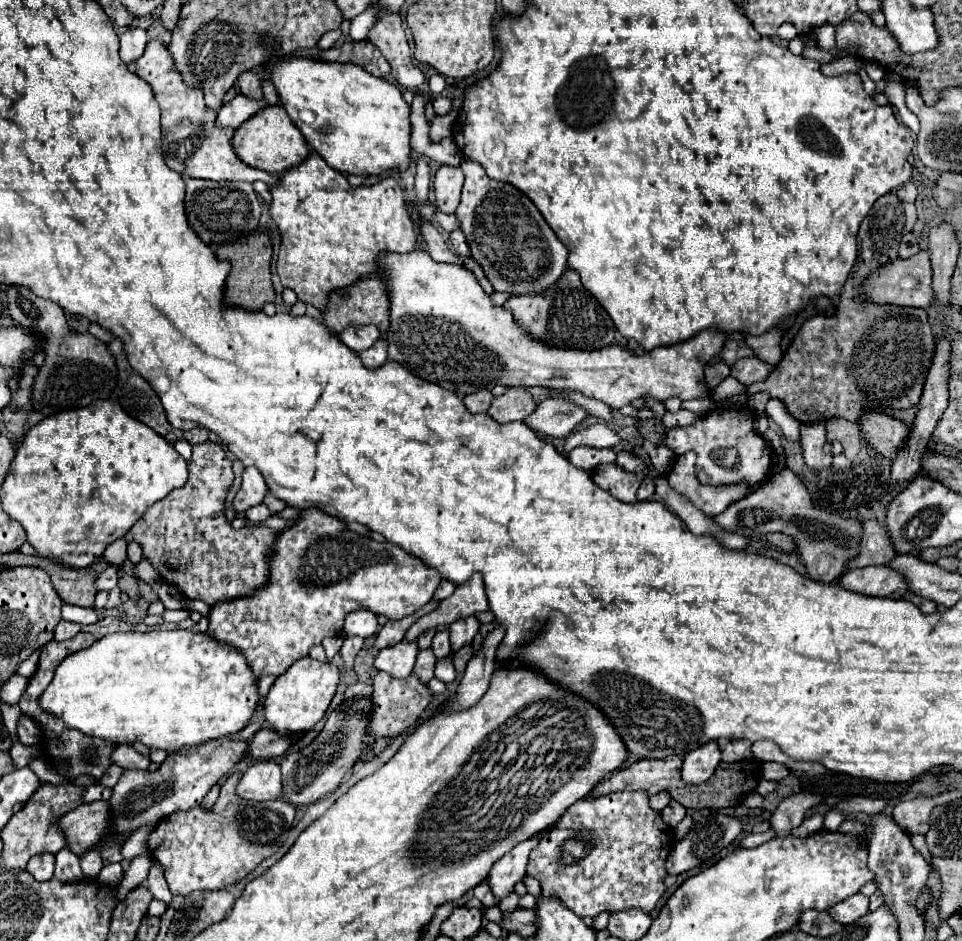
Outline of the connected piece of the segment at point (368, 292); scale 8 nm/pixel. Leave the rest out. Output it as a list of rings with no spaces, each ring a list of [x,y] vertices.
[[[361,277],[351,287],[331,291],[331,295],[327,297],[327,305],[321,311],[323,313],[323,325],[327,329],[331,329],[335,335],[339,335],[349,325],[363,327],[367,323],[377,325],[385,333],[389,327],[389,307],[387,305],[389,305],[389,301],[387,301],[387,289],[383,287],[383,281],[379,277],[365,277],[365,279]]]

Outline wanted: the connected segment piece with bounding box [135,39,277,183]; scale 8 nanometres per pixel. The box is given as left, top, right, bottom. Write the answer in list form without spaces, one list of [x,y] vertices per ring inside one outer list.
[[[151,39],[147,43],[147,49],[143,57],[135,61],[137,75],[145,79],[155,93],[155,99],[161,107],[161,129],[163,129],[163,159],[169,169],[197,179],[211,179],[211,181],[265,181],[275,183],[277,175],[271,175],[267,171],[259,171],[253,167],[247,167],[237,159],[231,147],[233,129],[221,129],[215,127],[215,111],[207,109],[203,101],[201,89],[187,87],[179,73],[175,71],[173,57],[163,45],[161,39]]]

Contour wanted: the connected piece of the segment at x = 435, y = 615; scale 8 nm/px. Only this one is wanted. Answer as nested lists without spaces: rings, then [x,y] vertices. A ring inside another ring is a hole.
[[[473,575],[469,581],[459,585],[451,597],[443,599],[435,611],[415,621],[415,625],[411,625],[411,629],[405,633],[403,641],[417,641],[417,637],[427,629],[449,627],[453,621],[477,615],[479,611],[489,611],[489,601],[481,575]]]

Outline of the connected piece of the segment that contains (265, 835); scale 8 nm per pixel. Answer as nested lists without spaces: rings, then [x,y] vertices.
[[[235,771],[227,777],[227,781],[221,785],[221,795],[217,803],[207,811],[203,807],[195,807],[189,811],[173,813],[171,817],[165,817],[155,825],[155,829],[149,835],[149,857],[163,867],[167,885],[173,895],[187,897],[193,891],[219,891],[227,889],[229,885],[239,883],[247,873],[251,873],[261,861],[271,857],[287,839],[293,819],[295,819],[295,807],[289,805],[283,799],[277,801],[243,801],[235,793],[235,785],[243,773]]]

